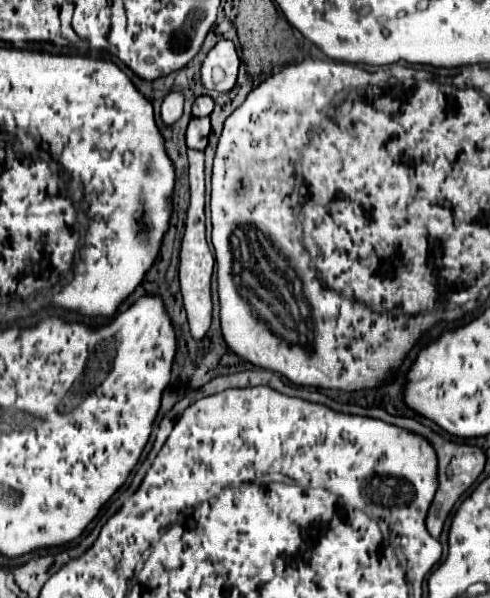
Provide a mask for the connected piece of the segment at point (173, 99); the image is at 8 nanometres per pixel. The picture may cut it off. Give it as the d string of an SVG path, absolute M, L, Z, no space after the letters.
M180 90L170 92L162 102L162 120L166 124L174 124L182 116L182 108L184 108L184 94Z

